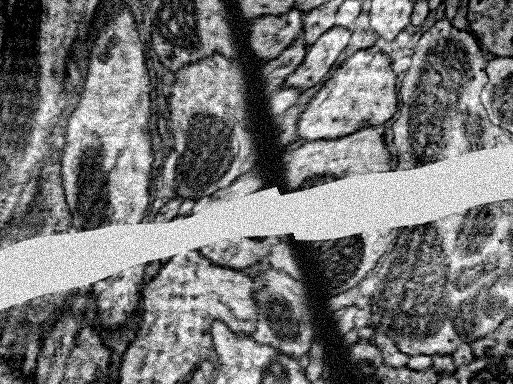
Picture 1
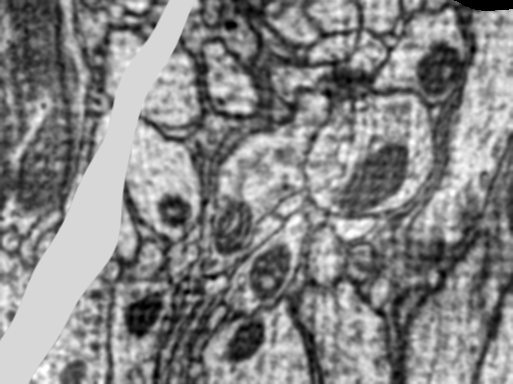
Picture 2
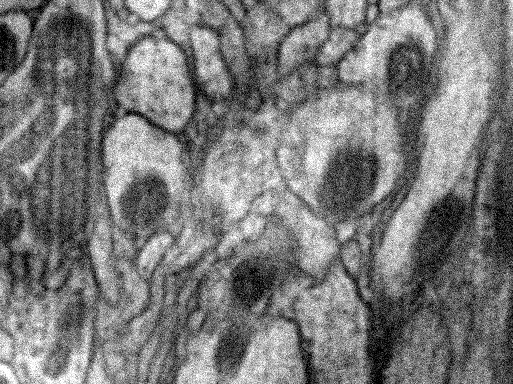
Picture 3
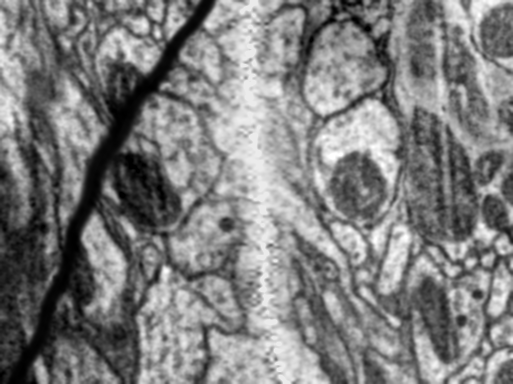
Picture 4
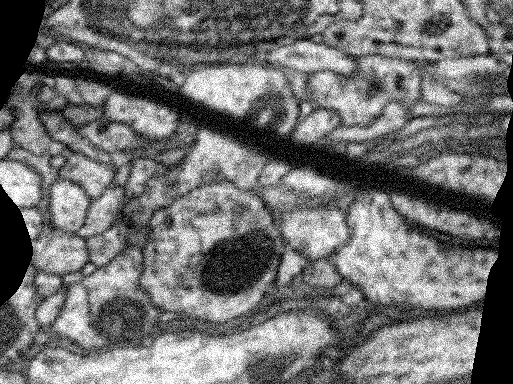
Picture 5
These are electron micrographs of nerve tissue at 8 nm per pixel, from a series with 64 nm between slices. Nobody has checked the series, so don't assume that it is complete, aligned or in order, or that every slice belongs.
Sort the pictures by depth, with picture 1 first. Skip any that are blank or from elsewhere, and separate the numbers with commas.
1, 4, 3, 5, 2

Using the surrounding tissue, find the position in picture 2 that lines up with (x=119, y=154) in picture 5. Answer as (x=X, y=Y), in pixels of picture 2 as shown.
(x=266, y=57)

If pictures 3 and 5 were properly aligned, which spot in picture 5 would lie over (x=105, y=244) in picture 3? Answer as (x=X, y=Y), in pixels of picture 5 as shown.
(x=315, y=64)

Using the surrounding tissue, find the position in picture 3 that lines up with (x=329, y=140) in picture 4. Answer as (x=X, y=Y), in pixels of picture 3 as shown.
(x=173, y=155)

